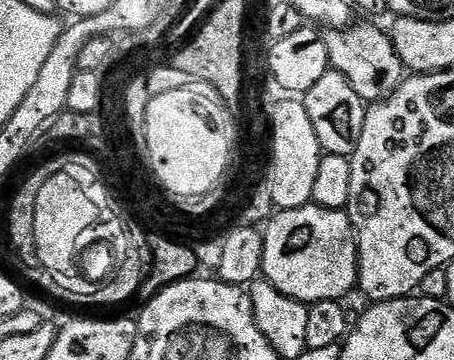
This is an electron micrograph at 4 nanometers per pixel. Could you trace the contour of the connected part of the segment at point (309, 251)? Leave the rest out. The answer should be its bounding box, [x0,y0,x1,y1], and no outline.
[262,204,359,304]

